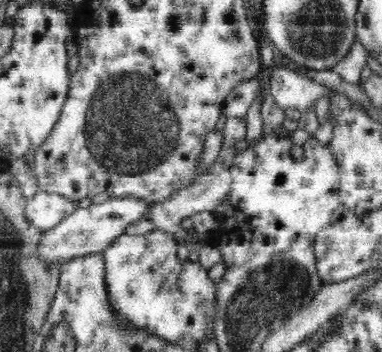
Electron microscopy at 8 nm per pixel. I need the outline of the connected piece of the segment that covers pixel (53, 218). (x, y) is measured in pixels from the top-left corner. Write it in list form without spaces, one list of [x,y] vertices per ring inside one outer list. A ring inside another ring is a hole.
[[[40,191],[32,199],[27,199],[25,212],[26,218],[34,228],[48,231],[78,208],[79,201]]]

